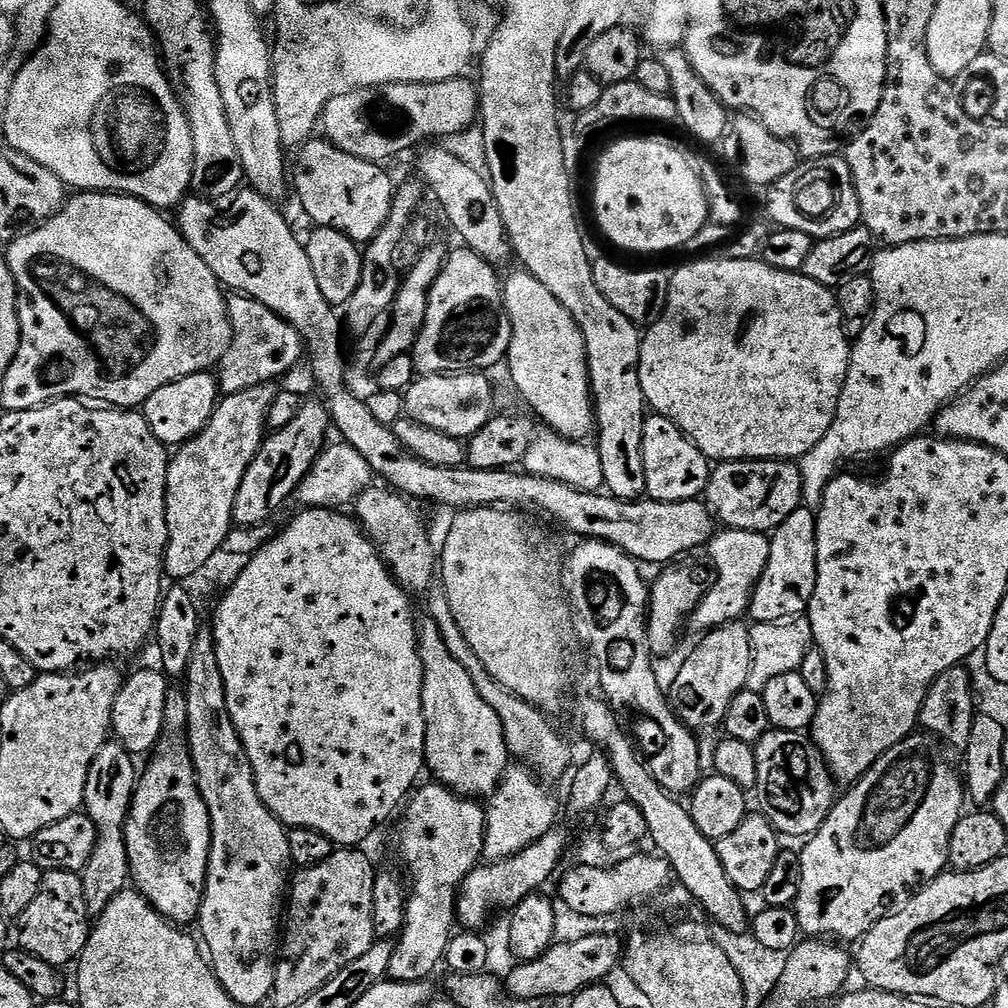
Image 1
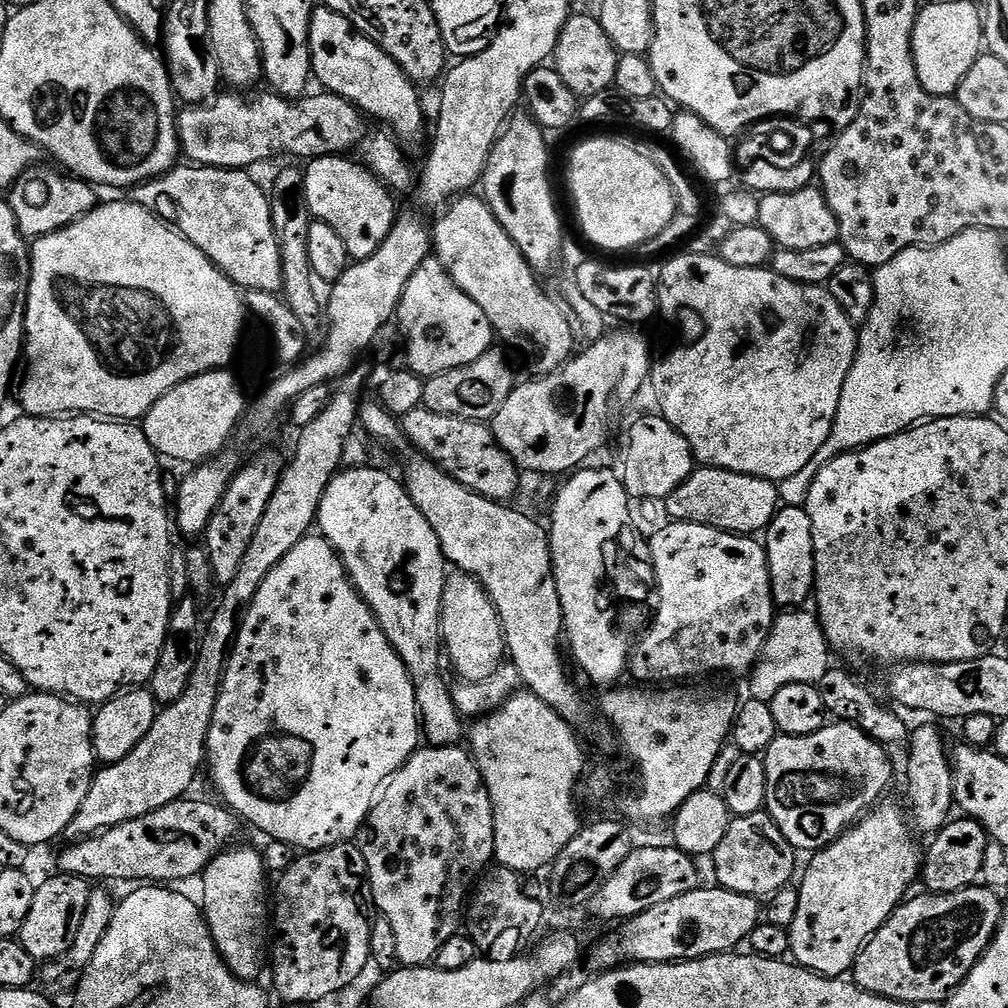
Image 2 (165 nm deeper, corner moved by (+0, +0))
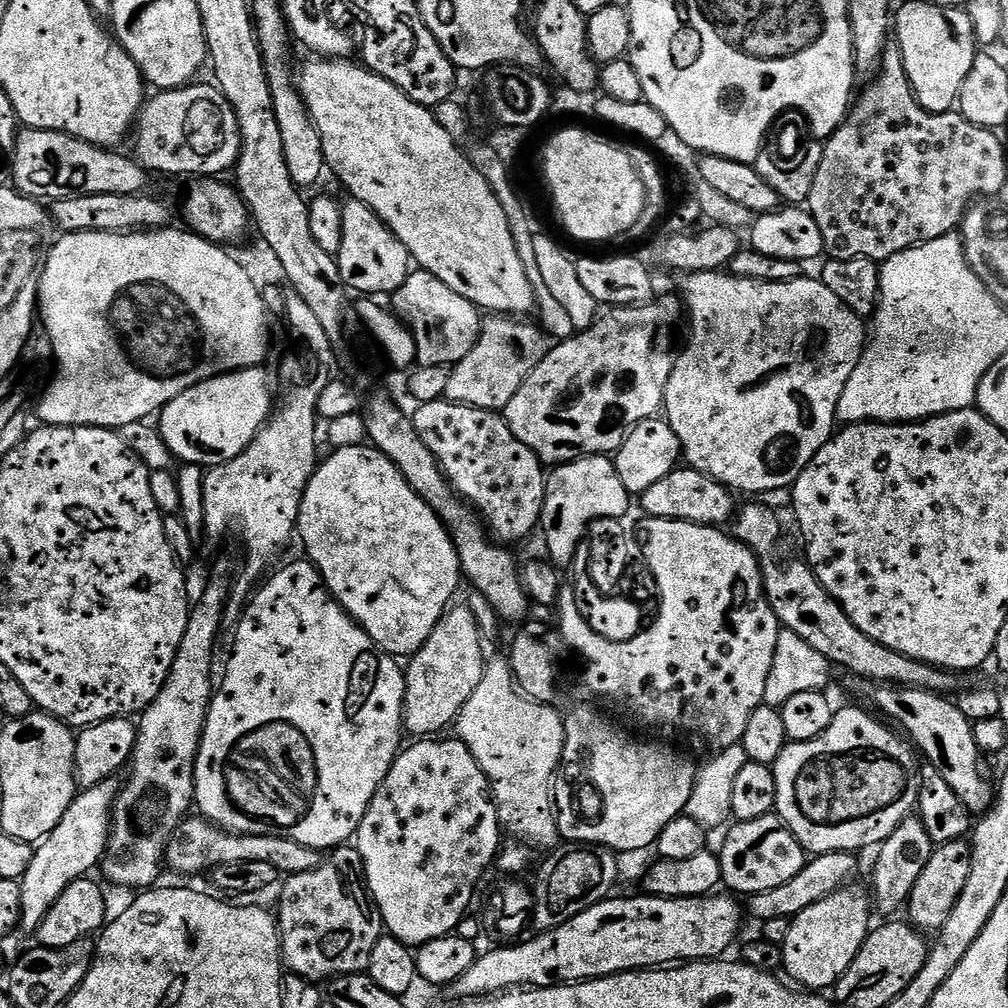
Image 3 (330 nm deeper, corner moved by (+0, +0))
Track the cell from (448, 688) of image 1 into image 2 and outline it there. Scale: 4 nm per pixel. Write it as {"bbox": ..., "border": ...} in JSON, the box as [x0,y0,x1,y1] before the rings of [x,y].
{"bbox":[316,466,466,748],"border":[[[365,466],[362,468],[344,468],[337,472],[335,478],[330,482],[330,486],[326,486],[326,494],[322,494],[322,502],[320,509],[316,515],[318,521],[319,535],[330,542],[330,546],[334,546],[334,550],[340,556],[340,560],[344,564],[344,569],[348,572],[348,579],[351,580],[356,588],[357,594],[363,598],[368,604],[368,609],[374,614],[374,618],[378,622],[378,626],[382,626],[382,630],[386,634],[386,638],[390,642],[390,646],[394,646],[394,650],[398,654],[398,658],[402,658],[402,662],[406,666],[406,670],[412,679],[412,685],[416,691],[416,710],[422,725],[423,735],[426,737],[427,743],[434,748],[447,748],[456,746],[461,743],[462,737],[465,735],[466,728],[462,723],[462,717],[457,712],[454,702],[452,701],[452,689],[449,681],[444,681],[444,672],[440,669],[440,656],[442,660],[442,637],[440,634],[440,603],[442,602],[442,594],[444,593],[444,582],[446,579],[446,561],[440,543],[438,542],[438,534],[434,534],[434,530],[430,530],[430,522],[426,522],[426,518],[422,518],[422,514],[418,510],[418,506],[408,496],[408,490],[404,487],[399,479],[396,480],[388,472],[383,472],[380,468],[372,468],[373,466]]]}

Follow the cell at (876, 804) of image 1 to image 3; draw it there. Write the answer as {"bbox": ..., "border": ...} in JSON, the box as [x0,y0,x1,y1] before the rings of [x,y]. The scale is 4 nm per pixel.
{"bbox":[782,887,874,989],"border":[[[856,887],[839,888],[834,894],[822,898],[822,902],[814,902],[814,906],[806,906],[802,914],[791,917],[790,934],[782,946],[783,971],[789,972],[801,989],[831,989],[844,977],[858,950],[862,950],[864,939],[870,931],[868,923],[872,920],[874,908],[869,893]]]}

